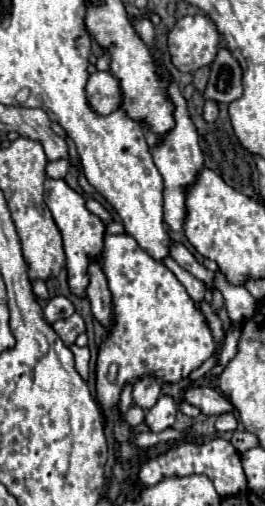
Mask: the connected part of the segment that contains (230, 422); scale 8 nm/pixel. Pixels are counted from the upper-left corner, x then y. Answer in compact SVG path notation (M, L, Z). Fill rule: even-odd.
M232 413L218 415L218 419L216 419L216 429L218 429L220 433L224 433L224 431L234 431L236 425L238 425L238 421L236 421L236 417L234 417Z

